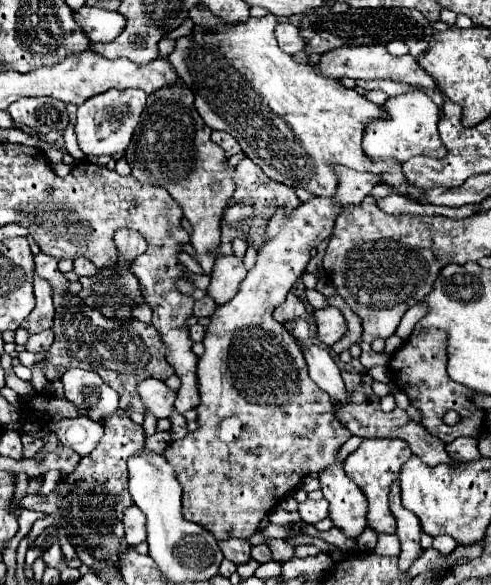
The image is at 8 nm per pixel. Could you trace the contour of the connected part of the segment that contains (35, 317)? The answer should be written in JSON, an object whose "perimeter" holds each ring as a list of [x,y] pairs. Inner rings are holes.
{"perimeter":[[[34,279],[34,295],[36,295],[36,307],[32,313],[22,321],[22,329],[26,329],[30,335],[46,331],[52,327],[54,319],[54,305],[52,305],[52,291],[50,285],[44,279]]]}

